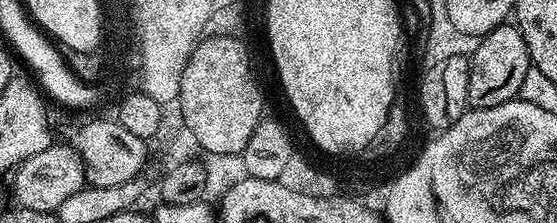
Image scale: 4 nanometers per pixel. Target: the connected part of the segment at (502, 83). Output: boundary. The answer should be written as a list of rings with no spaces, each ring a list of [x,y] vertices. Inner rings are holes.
[[[505,23],[484,34],[475,42],[476,50],[470,53],[468,67],[468,104],[474,109],[498,107],[519,94],[528,70],[533,68],[526,39],[522,39],[515,24]]]

